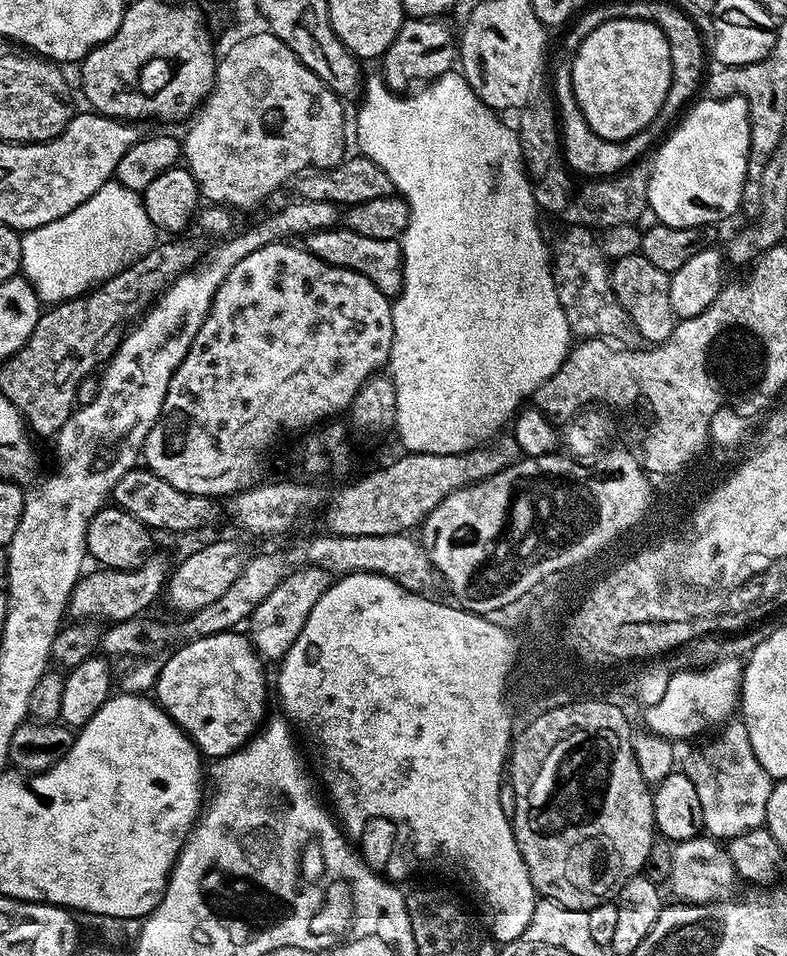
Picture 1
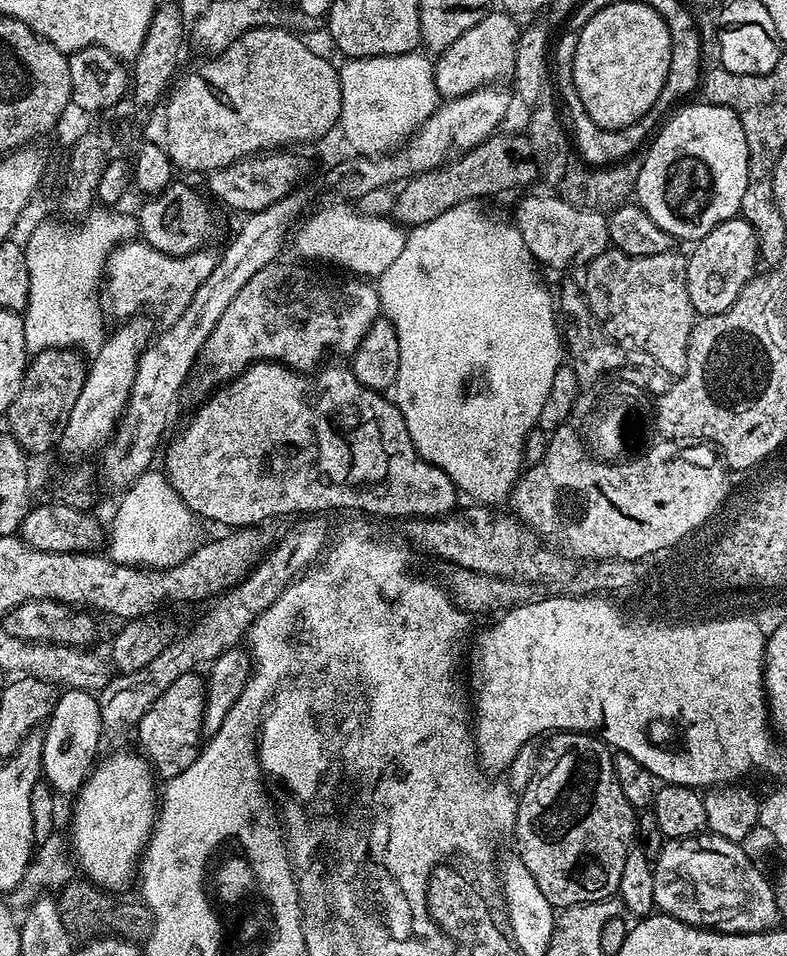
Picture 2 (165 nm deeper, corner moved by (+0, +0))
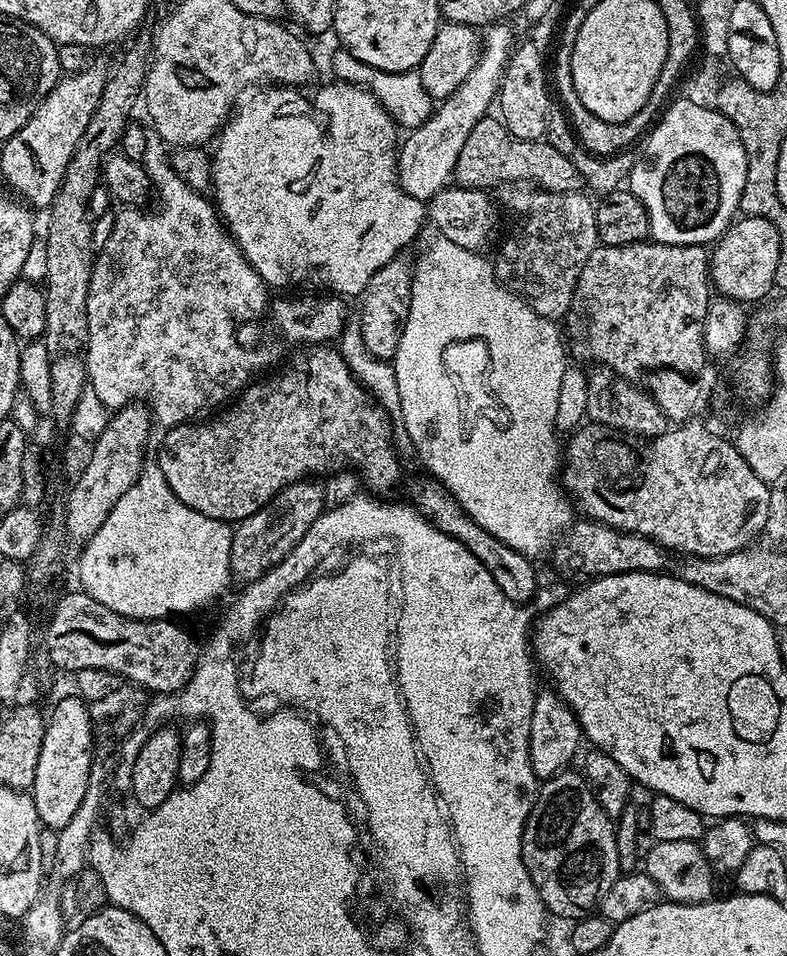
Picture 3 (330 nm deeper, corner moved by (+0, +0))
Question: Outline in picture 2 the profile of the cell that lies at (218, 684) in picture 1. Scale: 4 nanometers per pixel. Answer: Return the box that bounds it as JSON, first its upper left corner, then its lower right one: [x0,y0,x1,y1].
[134,671,206,782]

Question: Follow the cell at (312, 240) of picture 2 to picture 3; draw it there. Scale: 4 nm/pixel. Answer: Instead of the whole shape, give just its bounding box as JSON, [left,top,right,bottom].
[211,82,426,298]

